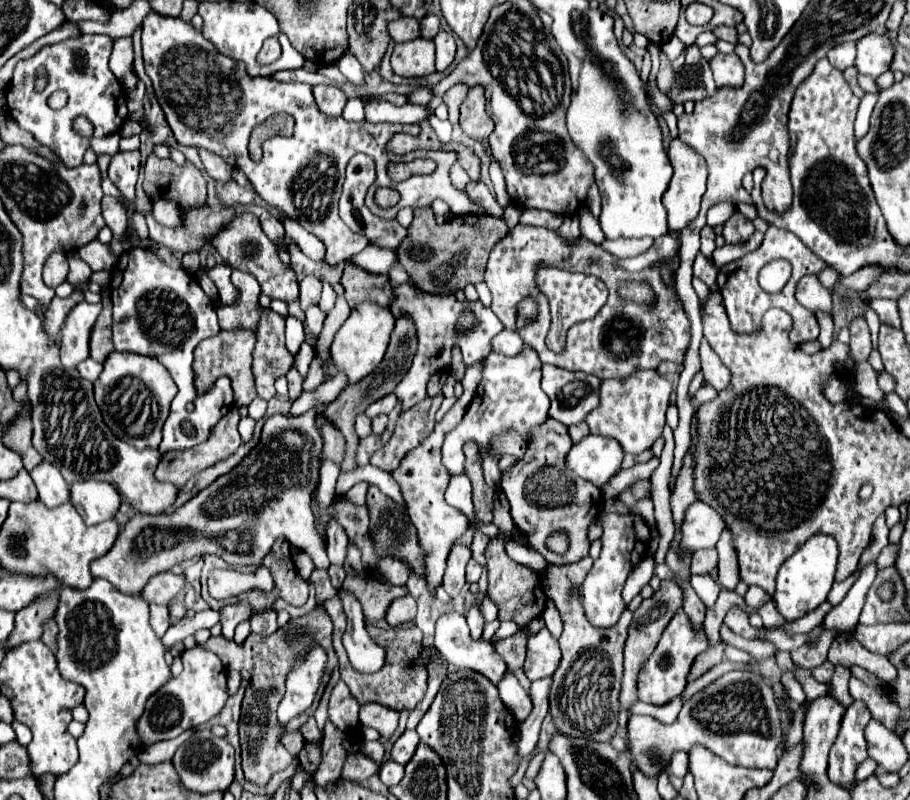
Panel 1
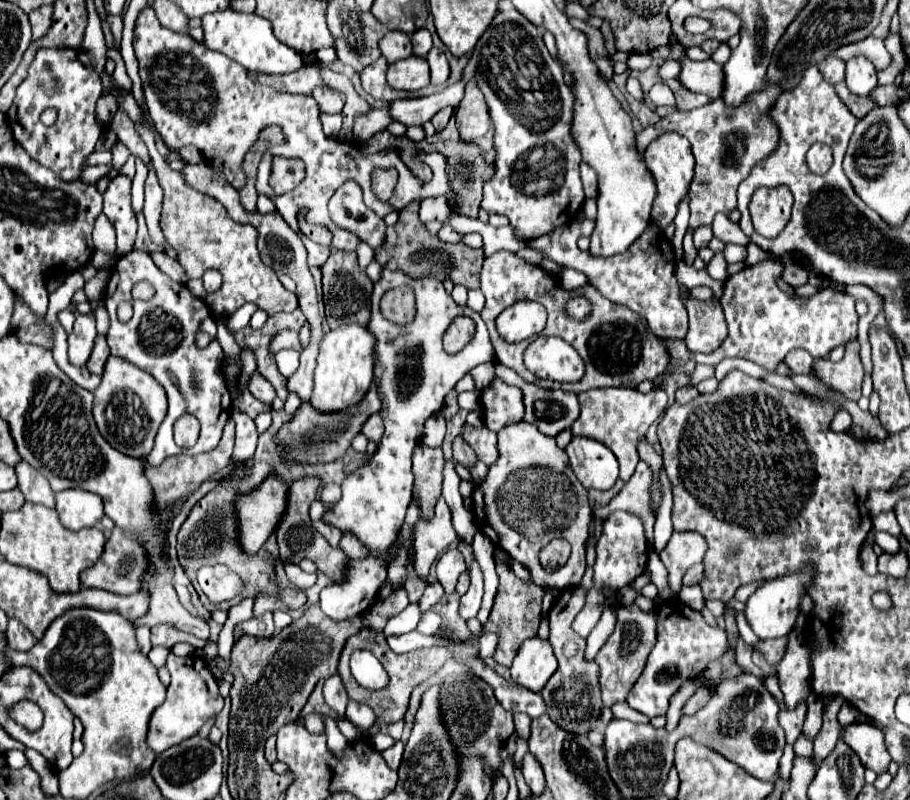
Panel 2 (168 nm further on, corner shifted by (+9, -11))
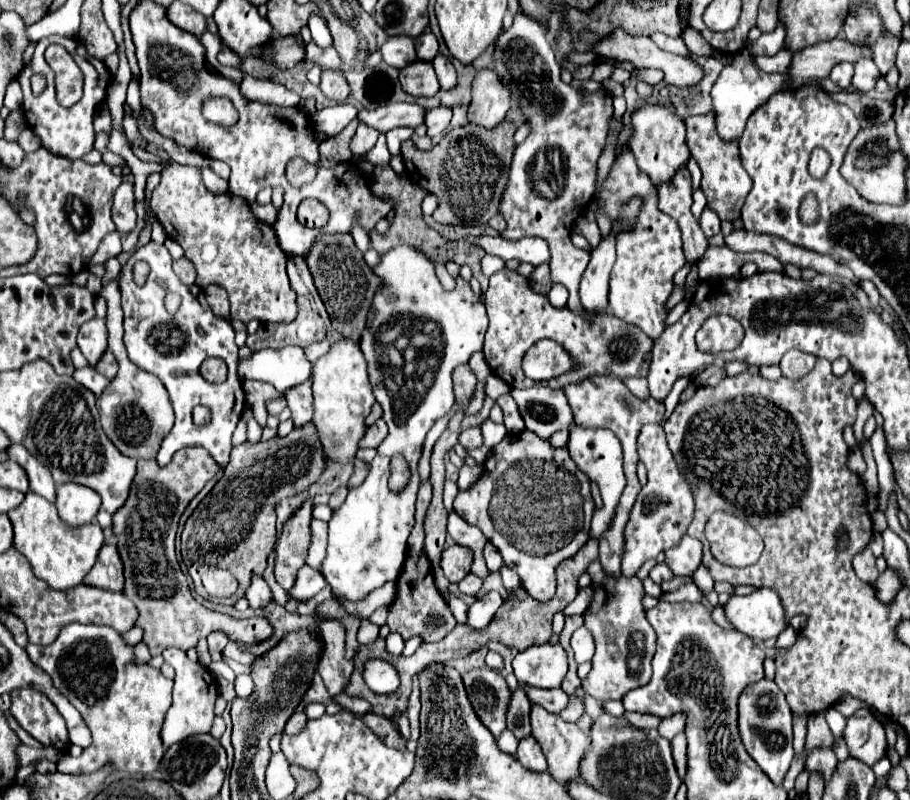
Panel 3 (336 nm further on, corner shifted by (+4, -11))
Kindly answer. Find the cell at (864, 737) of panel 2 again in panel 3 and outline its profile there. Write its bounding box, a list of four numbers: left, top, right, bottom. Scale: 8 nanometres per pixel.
[842,715,888,765]

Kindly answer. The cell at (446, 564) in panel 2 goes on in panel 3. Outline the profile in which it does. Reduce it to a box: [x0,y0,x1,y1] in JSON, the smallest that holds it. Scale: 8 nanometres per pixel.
[440,545,472,583]

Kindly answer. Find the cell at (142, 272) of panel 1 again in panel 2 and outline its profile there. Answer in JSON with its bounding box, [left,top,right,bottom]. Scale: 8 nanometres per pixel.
[105,249,231,465]

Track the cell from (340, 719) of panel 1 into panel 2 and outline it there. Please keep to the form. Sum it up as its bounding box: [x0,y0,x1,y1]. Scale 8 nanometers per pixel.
[323,675,349,719]

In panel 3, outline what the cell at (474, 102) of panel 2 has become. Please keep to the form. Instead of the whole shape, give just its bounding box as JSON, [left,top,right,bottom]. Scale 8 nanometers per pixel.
[468,69,510,129]

